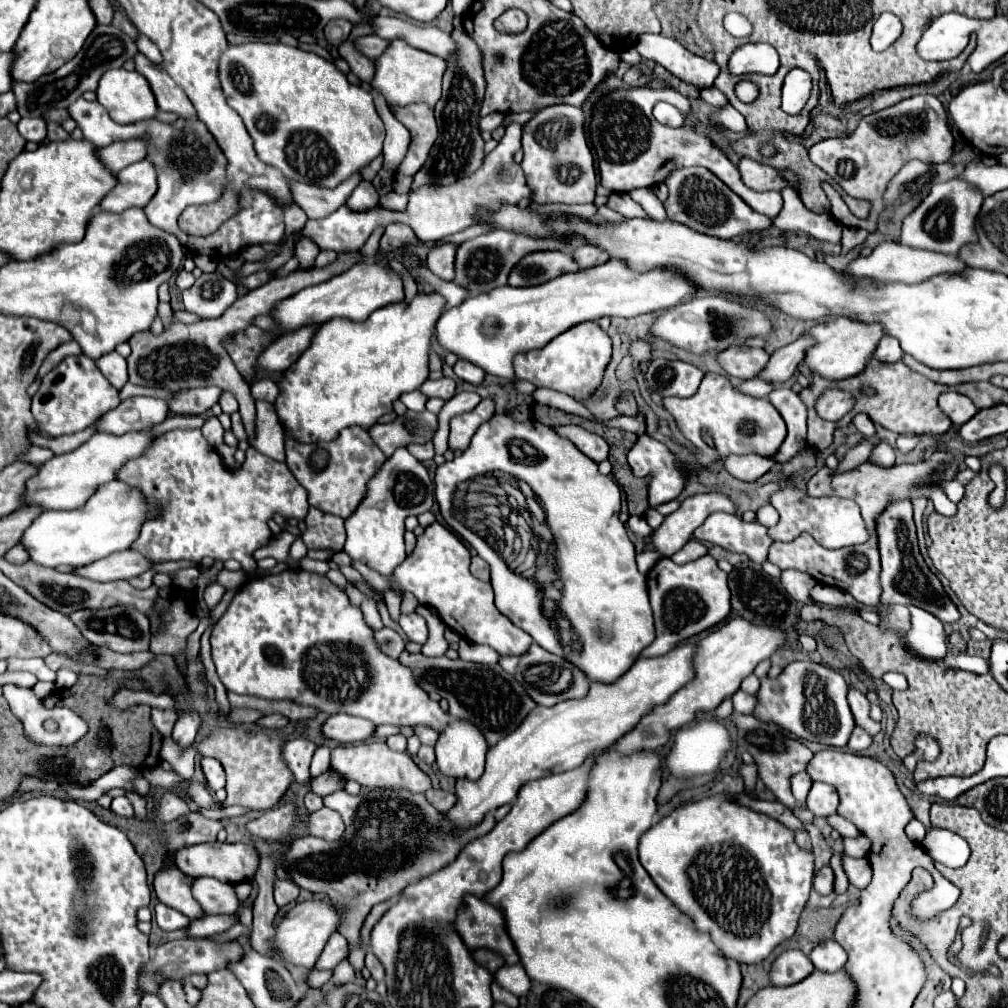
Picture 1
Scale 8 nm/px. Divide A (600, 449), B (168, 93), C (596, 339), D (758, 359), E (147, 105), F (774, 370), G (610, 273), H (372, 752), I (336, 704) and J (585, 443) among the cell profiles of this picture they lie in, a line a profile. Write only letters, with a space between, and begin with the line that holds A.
A J
B
C
D
E
F
G
H
I

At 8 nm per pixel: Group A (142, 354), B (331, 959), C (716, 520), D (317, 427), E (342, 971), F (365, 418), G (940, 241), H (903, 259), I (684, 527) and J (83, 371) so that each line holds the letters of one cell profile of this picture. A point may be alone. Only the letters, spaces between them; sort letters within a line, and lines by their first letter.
A
B
C
D F
E
G
H
I
J

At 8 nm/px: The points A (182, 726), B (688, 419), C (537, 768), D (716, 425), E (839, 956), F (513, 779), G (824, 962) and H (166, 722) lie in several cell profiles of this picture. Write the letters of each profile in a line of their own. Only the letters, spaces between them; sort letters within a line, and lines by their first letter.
A
B D
C F
E G
H

